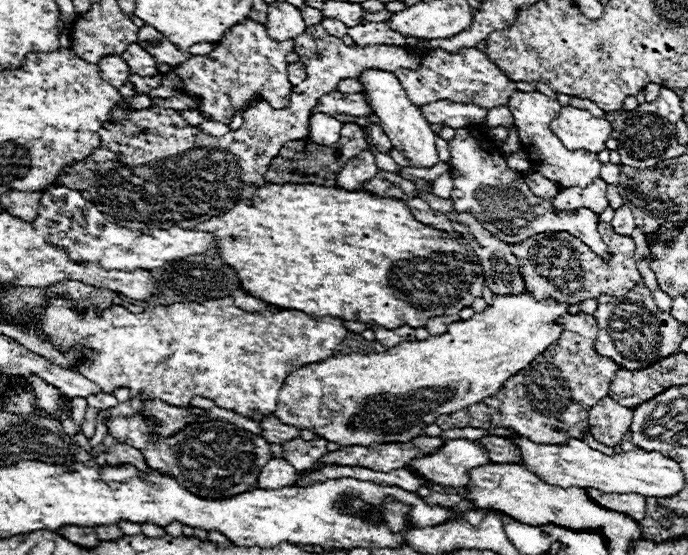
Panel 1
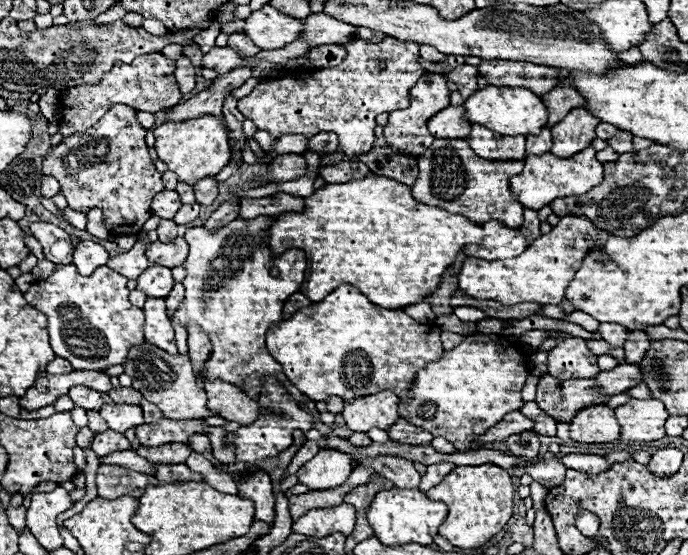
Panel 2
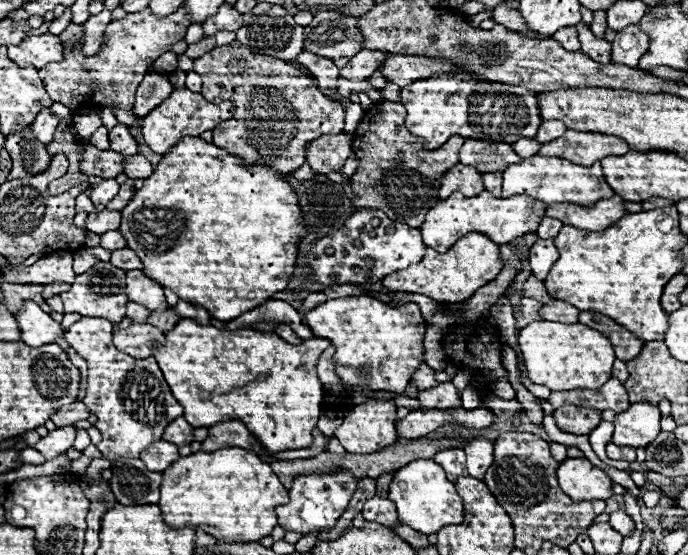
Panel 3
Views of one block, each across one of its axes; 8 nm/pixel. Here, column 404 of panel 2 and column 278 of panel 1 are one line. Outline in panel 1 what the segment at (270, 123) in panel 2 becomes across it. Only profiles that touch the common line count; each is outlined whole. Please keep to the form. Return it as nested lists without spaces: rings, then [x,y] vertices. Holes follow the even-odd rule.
[[[244,20],[242,24],[236,24],[234,28],[230,28],[230,32],[226,32],[226,36],[216,44],[216,48],[206,54],[206,56],[192,56],[188,60],[188,64],[178,66],[178,70],[174,70],[182,82],[184,82],[184,94],[188,96],[196,96],[200,100],[198,110],[202,114],[206,114],[208,118],[212,118],[214,122],[224,122],[228,124],[234,112],[244,112],[250,104],[250,98],[254,94],[260,96],[260,100],[266,100],[270,104],[274,104],[274,108],[282,108],[286,106],[286,92],[290,92],[292,84],[286,78],[286,54],[294,50],[294,42],[292,40],[284,40],[284,42],[276,42],[270,40],[270,36],[266,36],[266,28],[254,20]]]

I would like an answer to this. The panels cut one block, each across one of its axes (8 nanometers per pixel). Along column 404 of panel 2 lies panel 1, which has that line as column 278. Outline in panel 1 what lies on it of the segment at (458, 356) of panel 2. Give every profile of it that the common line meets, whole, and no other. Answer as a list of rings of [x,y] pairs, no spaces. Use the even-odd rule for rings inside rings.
[[[530,292],[526,294],[520,294],[520,296],[494,296],[494,304],[488,306],[482,314],[474,314],[470,320],[460,320],[460,322],[454,322],[450,324],[450,330],[446,334],[440,334],[440,336],[430,336],[428,340],[402,340],[398,342],[394,348],[382,352],[382,354],[336,354],[332,356],[330,360],[322,360],[322,362],[316,362],[316,364],[308,364],[308,366],[300,366],[296,368],[294,372],[290,372],[286,376],[286,382],[284,386],[280,388],[280,396],[278,396],[278,406],[276,406],[276,412],[274,416],[284,422],[284,424],[290,424],[290,426],[296,426],[298,430],[314,430],[316,436],[320,438],[326,438],[328,442],[336,442],[340,444],[342,448],[344,446],[370,446],[370,444],[386,444],[386,442],[410,442],[418,436],[424,436],[424,430],[436,422],[436,418],[440,414],[452,414],[452,412],[458,412],[470,404],[478,404],[482,402],[484,398],[488,396],[494,396],[502,384],[518,374],[522,368],[526,368],[538,354],[542,354],[558,336],[560,336],[560,326],[554,324],[556,318],[564,316],[568,310],[568,304],[558,304],[556,300],[534,300],[534,296]]]

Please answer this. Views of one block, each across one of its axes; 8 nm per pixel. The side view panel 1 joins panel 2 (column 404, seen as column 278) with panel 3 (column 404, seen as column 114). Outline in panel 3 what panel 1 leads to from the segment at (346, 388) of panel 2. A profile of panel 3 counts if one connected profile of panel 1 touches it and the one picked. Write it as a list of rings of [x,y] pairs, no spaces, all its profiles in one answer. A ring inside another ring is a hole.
[[[370,296],[334,298],[318,304],[304,314],[304,324],[314,332],[332,340],[334,366],[342,382],[368,388],[402,392],[416,368],[424,362],[424,332],[426,320],[420,314],[418,304],[404,304],[390,308]]]

